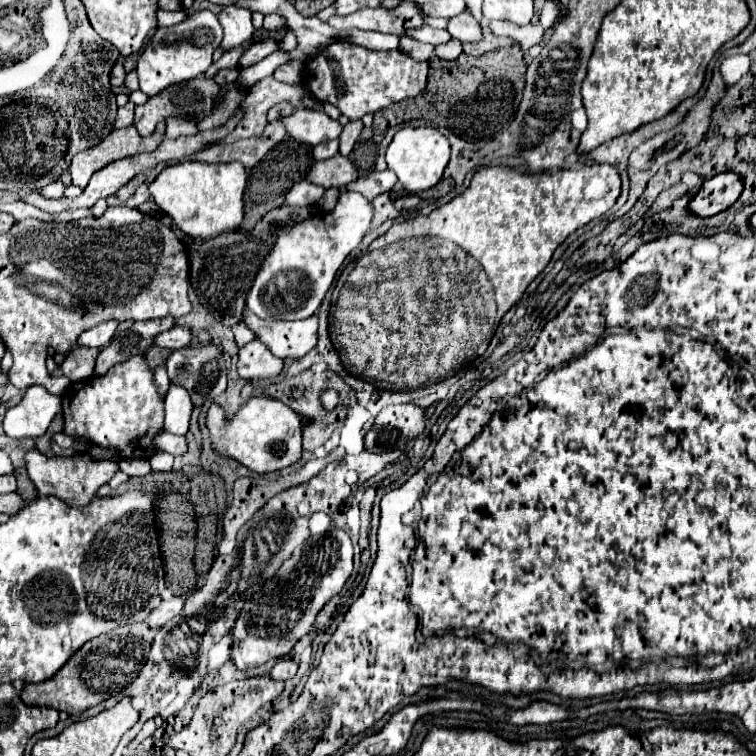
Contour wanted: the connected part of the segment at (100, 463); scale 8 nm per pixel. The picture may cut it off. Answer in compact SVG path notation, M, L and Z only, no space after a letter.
M36 448L26 454L26 468L30 480L34 482L38 494L42 496L56 496L68 506L88 506L96 496L102 484L108 484L110 478L118 472L116 460L94 460L90 456L72 456L72 458L58 458L58 456L44 456Z

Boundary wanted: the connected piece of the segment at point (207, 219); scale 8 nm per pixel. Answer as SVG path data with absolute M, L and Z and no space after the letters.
M182 162L164 168L150 184L152 200L174 220L174 224L192 238L214 238L222 232L236 230L244 220L246 170L242 162L204 164Z

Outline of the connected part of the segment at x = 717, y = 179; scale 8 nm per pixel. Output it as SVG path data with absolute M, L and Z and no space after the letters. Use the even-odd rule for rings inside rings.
M722 172L706 180L690 202L690 212L698 216L714 216L730 208L744 190L744 178L734 172Z

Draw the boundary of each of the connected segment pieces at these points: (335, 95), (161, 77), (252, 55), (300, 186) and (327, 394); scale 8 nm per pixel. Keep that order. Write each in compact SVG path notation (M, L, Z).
M344 40L328 44L316 58L306 62L306 86L318 102L330 102L350 120L360 120L368 112L388 108L410 96L418 96L426 88L428 62L416 62L400 50L374 52Z
M208 10L192 14L188 20L176 26L158 28L156 34L148 40L136 66L140 78L140 90L148 96L156 96L172 84L200 78L212 64L212 54L220 46L220 42L222 42L222 26L218 18Z
M260 40L260 42L254 42L244 54L242 58L238 60L238 68L248 68L256 62L260 62L262 58L266 58L268 54L272 54L274 50L278 50L278 42L276 40Z
M308 180L298 182L296 186L292 186L292 190L286 194L286 204L290 206L314 206L324 194L322 186L316 186Z
M324 388L320 390L320 404L326 412L332 412L338 404L338 392L336 390L330 390L330 388Z

